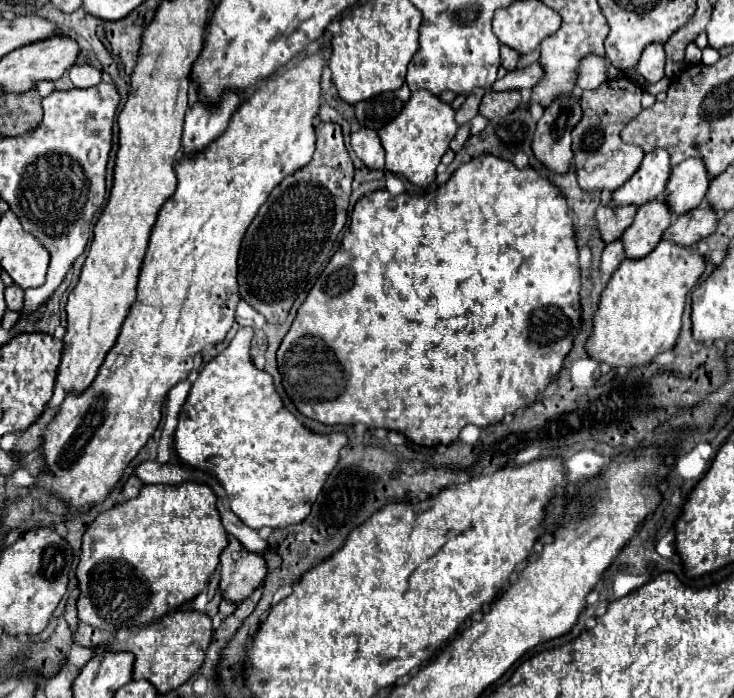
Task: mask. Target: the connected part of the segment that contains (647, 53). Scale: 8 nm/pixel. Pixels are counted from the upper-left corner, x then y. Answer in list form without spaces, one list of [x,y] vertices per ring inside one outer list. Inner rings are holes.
[[[652,42],[644,48],[640,62],[626,72],[626,76],[644,76],[648,82],[658,82],[664,76],[664,62],[666,62],[666,50],[662,42]]]

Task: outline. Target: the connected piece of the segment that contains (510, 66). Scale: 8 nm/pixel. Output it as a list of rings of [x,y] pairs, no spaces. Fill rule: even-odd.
[[[502,46],[502,66],[506,70],[516,70],[516,62],[518,62],[520,54],[508,46]]]

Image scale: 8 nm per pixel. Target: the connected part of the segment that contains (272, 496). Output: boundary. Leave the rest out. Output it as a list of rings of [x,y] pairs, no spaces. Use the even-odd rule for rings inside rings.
[[[240,328],[230,346],[202,368],[180,410],[174,432],[174,448],[184,464],[208,470],[218,476],[230,498],[232,512],[246,526],[284,528],[302,522],[310,514],[318,492],[338,464],[340,450],[348,444],[348,436],[344,432],[312,432],[284,406],[280,394],[274,388],[272,376],[266,370],[258,370],[250,358],[252,338],[252,328]]]

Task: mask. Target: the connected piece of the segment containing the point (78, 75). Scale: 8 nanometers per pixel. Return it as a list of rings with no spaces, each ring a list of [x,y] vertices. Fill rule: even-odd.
[[[72,66],[70,68],[70,80],[76,88],[92,88],[100,84],[100,70],[92,66]]]

